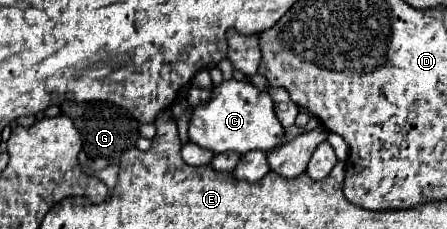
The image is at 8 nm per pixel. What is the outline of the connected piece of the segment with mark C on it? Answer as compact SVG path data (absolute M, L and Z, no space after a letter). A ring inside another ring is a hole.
M231 79L215 87L207 103L201 103L197 109L193 109L189 121L189 139L215 155L225 151L235 151L243 155L255 149L269 153L281 147L281 143L285 141L285 127L275 115L269 93L261 93L247 81Z

